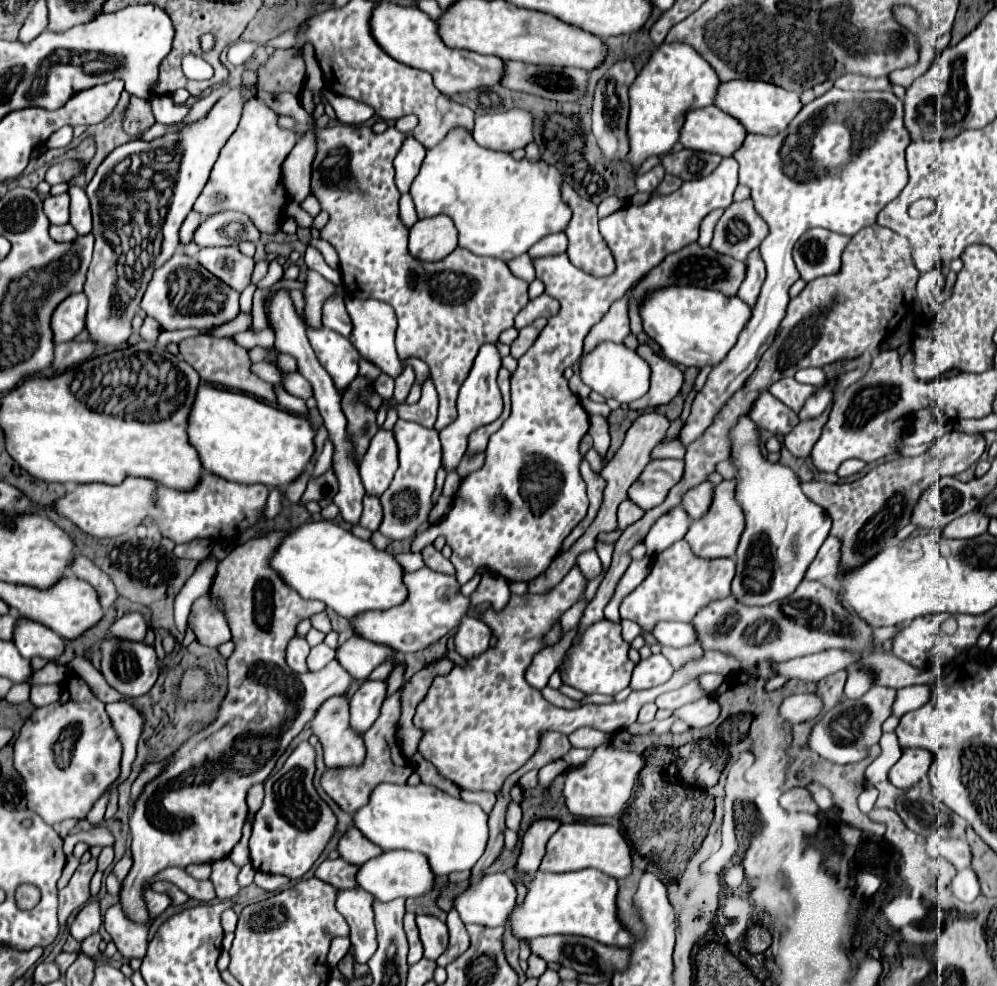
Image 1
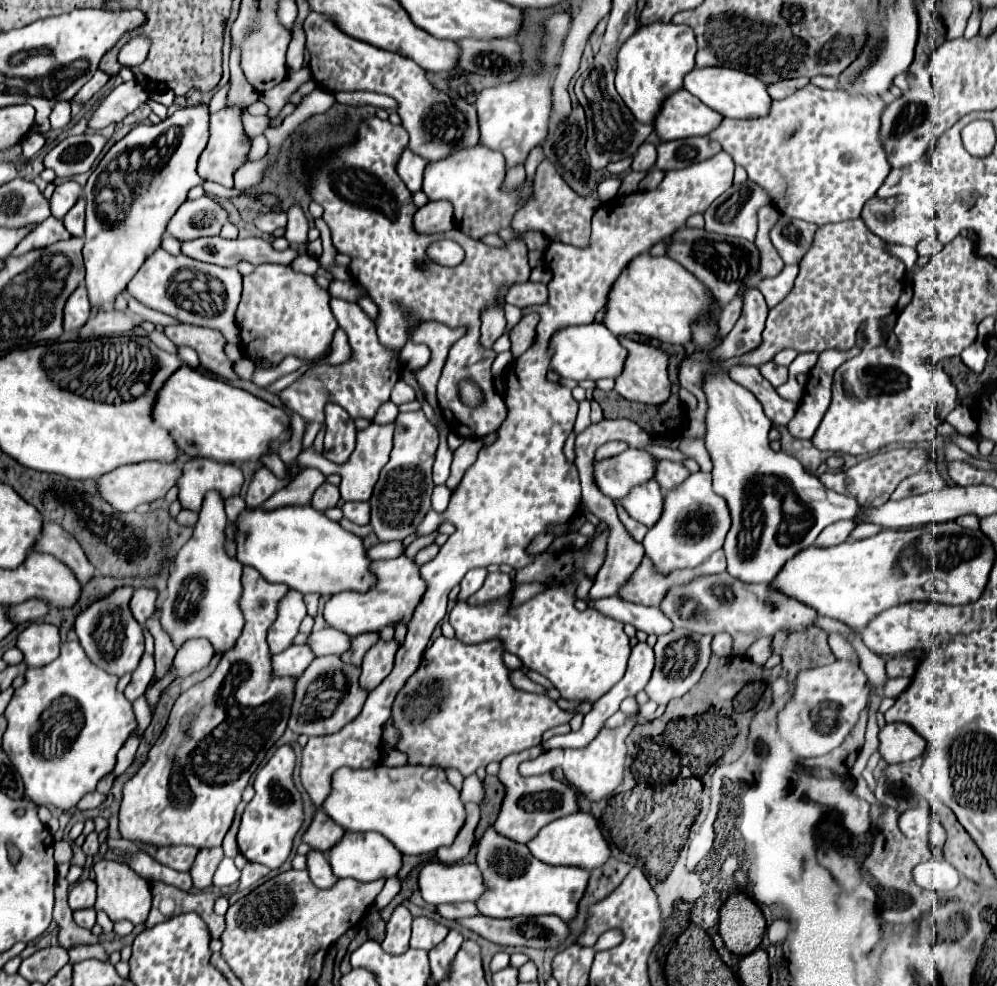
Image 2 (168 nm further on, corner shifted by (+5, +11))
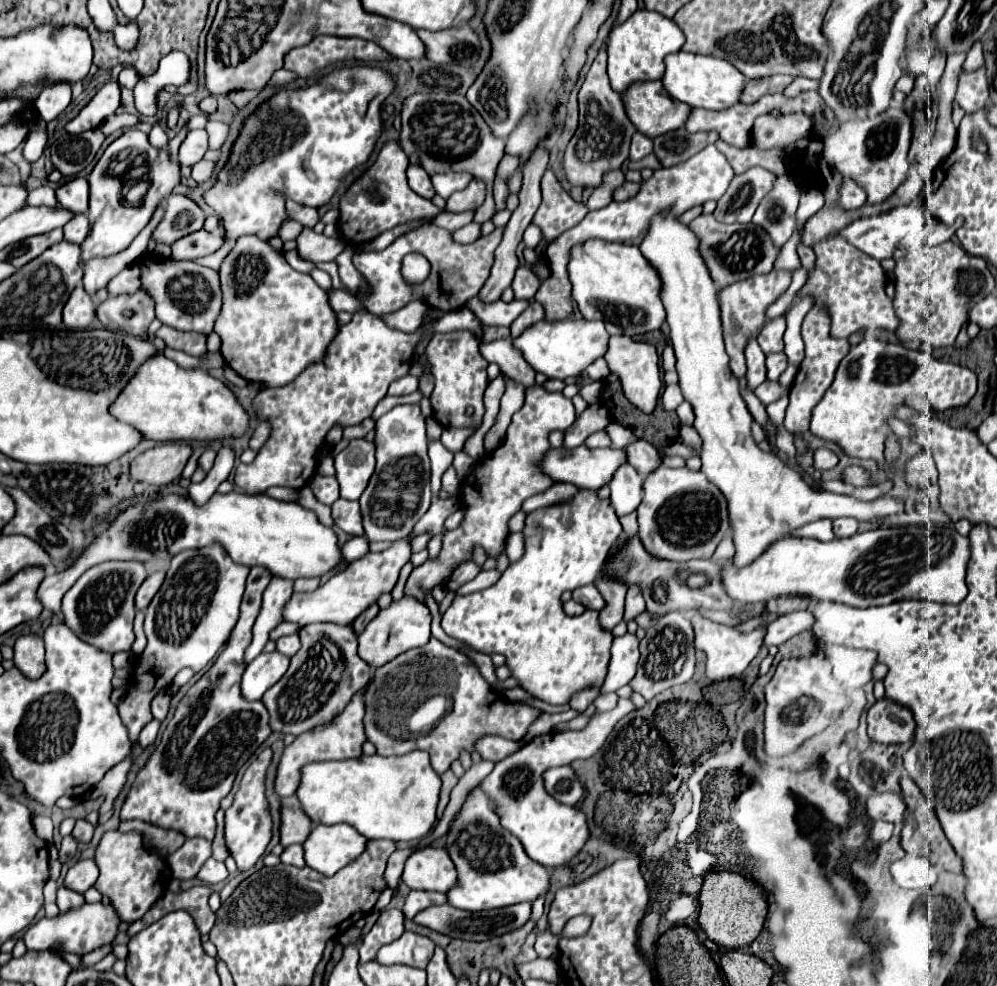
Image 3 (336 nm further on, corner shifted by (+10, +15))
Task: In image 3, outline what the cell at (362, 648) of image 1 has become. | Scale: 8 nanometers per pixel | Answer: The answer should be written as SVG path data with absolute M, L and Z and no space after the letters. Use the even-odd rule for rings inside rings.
M294 633L294 635L288 635L288 637L280 637L278 641L276 641L276 649L280 651L280 653L284 653L284 655L296 655L298 651L300 651L300 637Z

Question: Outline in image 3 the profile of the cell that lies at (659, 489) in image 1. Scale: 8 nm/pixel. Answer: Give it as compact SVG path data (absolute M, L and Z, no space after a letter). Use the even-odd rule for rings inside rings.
M580 445L576 449L550 449L548 457L544 457L542 461L542 469L544 473L548 473L548 477L552 477L554 481L562 481L562 483L572 483L580 489L588 489L588 491L598 491L600 487L608 485L614 477L614 473L618 471L618 467L626 465L628 457L622 449L588 449L586 445Z

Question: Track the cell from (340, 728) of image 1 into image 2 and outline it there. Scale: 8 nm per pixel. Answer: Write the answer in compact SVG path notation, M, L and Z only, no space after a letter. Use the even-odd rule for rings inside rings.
M339 655L315 657L309 669L301 677L297 677L297 689L291 705L291 715L287 727L297 735L331 735L337 733L343 725L353 721L361 711L367 691L359 687L361 667L353 667L343 663Z

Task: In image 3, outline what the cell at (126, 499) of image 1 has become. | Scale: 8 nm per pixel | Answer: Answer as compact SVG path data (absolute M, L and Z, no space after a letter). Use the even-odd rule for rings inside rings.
M164 443L148 449L130 463L130 481L148 485L168 485L176 481L190 457L192 449L184 443Z

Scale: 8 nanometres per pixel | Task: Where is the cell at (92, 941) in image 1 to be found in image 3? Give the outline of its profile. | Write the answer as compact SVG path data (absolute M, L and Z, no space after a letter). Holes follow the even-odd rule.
M64 887L58 889L58 909L60 909L62 913L68 913L70 909L82 907L84 903L86 903L86 901L84 901L84 897L82 897L80 893L72 893L70 889L64 889Z

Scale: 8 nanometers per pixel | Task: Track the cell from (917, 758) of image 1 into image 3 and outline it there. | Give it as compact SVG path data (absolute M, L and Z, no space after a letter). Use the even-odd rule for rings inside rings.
M886 697L868 709L868 737L880 745L900 745L914 739L912 711L900 707Z

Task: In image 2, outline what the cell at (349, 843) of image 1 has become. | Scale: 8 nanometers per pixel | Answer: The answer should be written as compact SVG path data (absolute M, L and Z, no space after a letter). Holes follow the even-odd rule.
M317 809L311 825L307 827L307 831L303 833L301 839L311 849L319 849L319 851L327 853L343 837L343 833L345 831L339 825L335 825L325 813L321 813L321 809Z

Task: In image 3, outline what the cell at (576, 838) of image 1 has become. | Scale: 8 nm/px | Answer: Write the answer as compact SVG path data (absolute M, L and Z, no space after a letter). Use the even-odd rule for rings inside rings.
M620 699L616 709L596 713L588 727L582 731L558 731L536 737L510 759L506 757L504 761L496 763L494 771L482 781L480 787L488 793L490 801L494 803L502 825L520 839L530 859L538 861L540 865L546 865L548 869L566 865L582 851L590 837L586 815L576 807L554 803L554 799L548 797L548 793L544 791L542 773L548 767L570 765L576 759L594 757L612 735L614 725L634 709L636 705L630 699Z

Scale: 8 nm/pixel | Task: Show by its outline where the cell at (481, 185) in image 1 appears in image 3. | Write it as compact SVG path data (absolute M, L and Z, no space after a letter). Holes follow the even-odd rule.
M454 171L454 173L434 173L430 175L432 187L440 197L450 197L454 191L462 191L470 185L474 177L466 171Z

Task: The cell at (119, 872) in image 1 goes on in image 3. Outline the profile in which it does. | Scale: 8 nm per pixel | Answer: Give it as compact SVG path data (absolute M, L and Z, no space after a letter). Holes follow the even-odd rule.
M130 753L124 761L120 761L116 767L112 767L112 769L104 775L104 779L92 789L92 793L90 793L92 799L98 797L98 795L104 795L105 797L105 801L99 809L100 815L108 812L112 808L114 797L120 793L120 789L122 789L122 785L124 785L124 781L126 781L126 773L128 773L130 765L132 765L132 753Z

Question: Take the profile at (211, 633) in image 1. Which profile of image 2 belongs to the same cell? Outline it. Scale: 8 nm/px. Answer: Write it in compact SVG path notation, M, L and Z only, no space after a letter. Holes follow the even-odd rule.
M209 491L203 499L199 519L193 527L191 539L177 551L167 579L167 595L161 603L161 627L171 637L175 649L189 639L207 639L215 655L225 653L235 645L243 629L241 599L241 569L243 565L225 553L227 517L223 511L223 497Z

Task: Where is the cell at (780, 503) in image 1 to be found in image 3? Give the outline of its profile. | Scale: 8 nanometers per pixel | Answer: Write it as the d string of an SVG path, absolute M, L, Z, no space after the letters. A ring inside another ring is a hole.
M654 217L646 239L640 245L644 257L656 265L664 289L662 301L670 325L670 343L676 353L676 369L684 399L694 407L694 427L702 439L702 471L728 501L728 517L734 541L734 567L748 567L772 543L790 537L792 531L818 519L854 517L864 523L880 523L890 515L910 513L906 497L878 497L862 501L852 495L820 491L808 485L798 471L782 463L774 453L760 451L752 437L754 417L740 395L738 379L728 367L728 355L722 341L722 321L716 285L696 253L696 235L676 217Z

